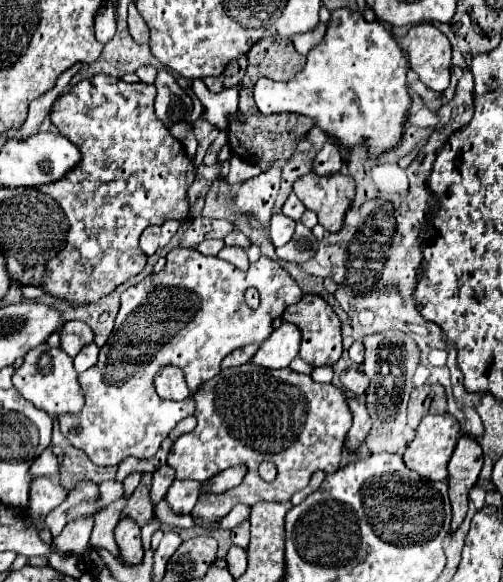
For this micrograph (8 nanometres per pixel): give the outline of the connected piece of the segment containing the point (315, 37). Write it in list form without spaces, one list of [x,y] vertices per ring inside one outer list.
[[[319,23],[319,25],[317,25],[317,29],[315,29],[315,31],[311,31],[309,35],[299,35],[297,39],[293,39],[295,49],[297,49],[301,55],[307,55],[313,47],[317,47],[317,45],[323,41],[325,31],[327,31],[327,25]]]

